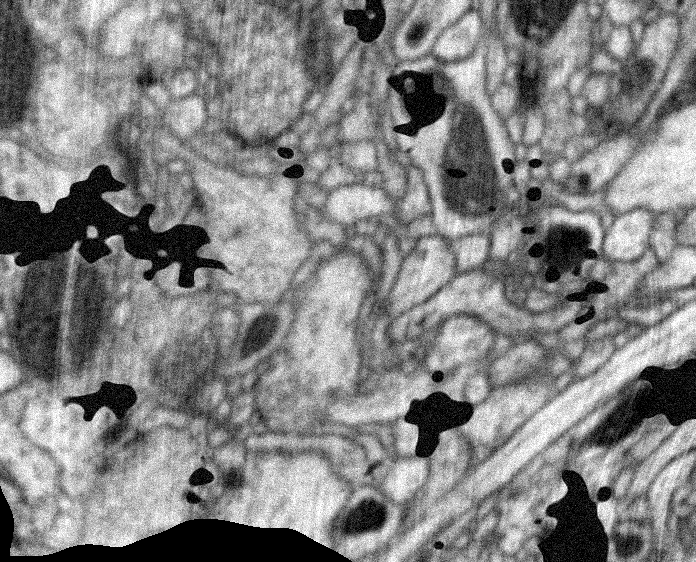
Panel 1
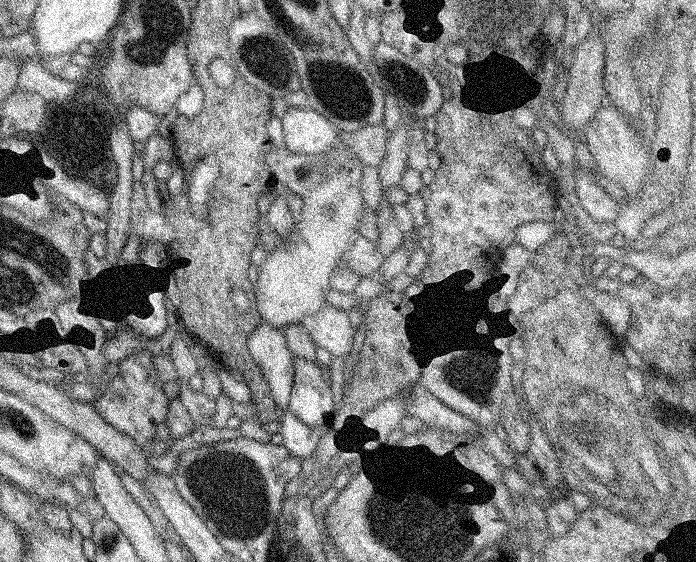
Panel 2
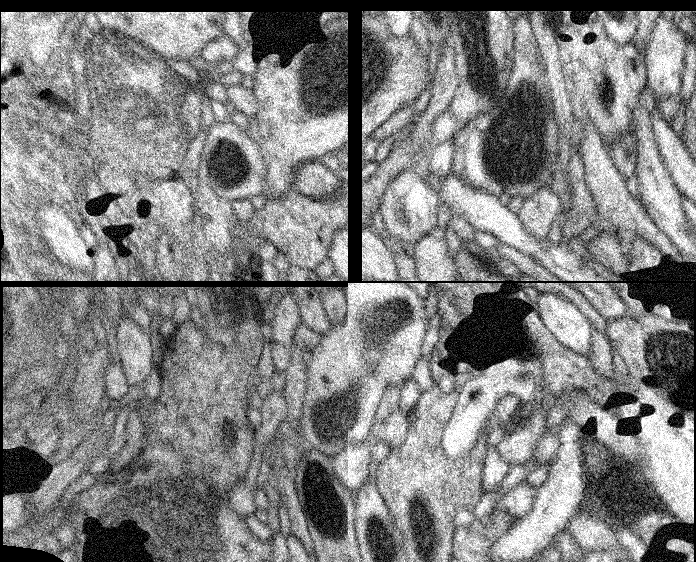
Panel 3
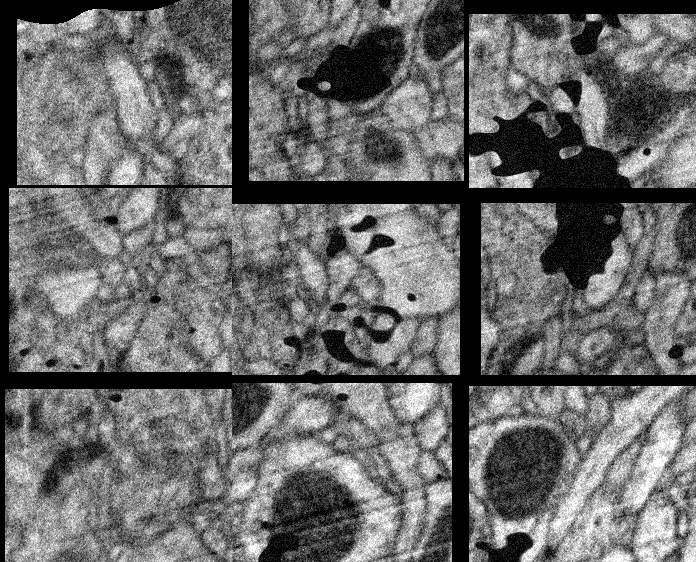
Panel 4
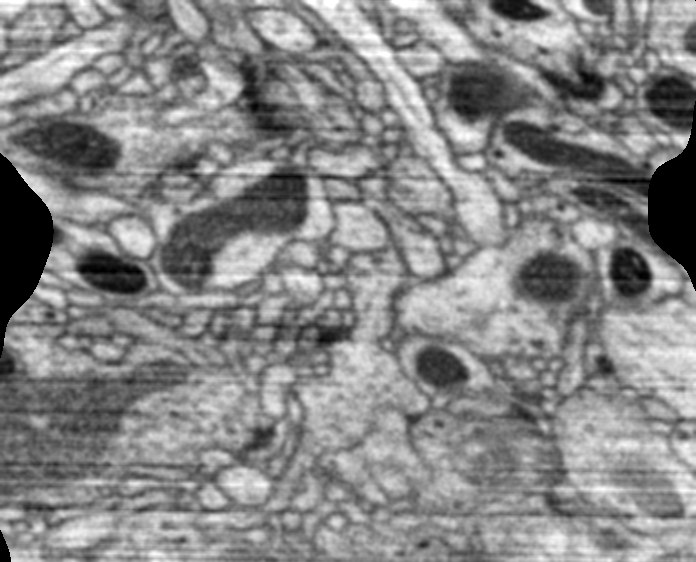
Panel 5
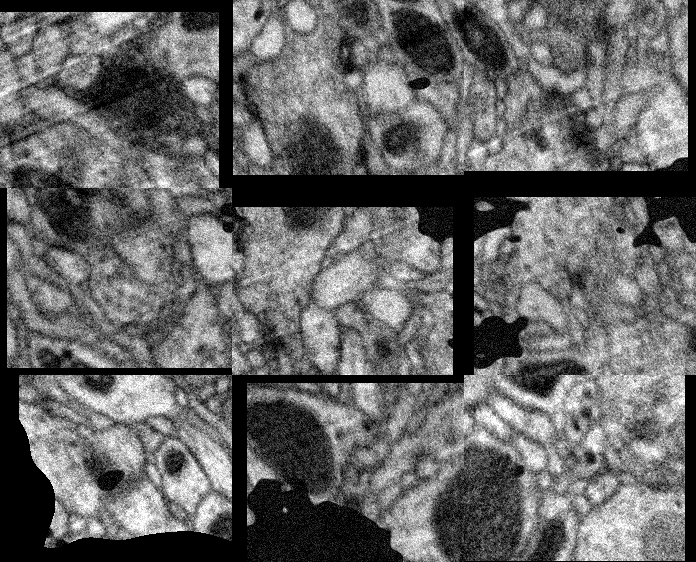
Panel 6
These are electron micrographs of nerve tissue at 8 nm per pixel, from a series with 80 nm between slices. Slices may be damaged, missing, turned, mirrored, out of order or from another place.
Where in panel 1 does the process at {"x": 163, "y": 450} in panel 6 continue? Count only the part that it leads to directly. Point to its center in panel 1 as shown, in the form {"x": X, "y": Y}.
{"x": 677, "y": 472}

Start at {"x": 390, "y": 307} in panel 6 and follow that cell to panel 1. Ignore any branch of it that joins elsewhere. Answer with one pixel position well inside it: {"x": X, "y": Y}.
{"x": 430, "y": 266}

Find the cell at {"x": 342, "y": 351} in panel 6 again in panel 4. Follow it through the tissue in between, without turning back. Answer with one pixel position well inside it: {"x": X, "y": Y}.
{"x": 414, "y": 390}

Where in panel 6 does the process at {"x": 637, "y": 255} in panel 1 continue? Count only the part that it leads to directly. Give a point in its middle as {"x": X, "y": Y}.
{"x": 217, "y": 252}

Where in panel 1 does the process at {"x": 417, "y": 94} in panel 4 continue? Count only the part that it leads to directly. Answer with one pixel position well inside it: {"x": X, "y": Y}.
{"x": 459, "y": 42}

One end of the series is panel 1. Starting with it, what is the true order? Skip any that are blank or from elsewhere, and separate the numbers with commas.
1, 5, 3, 4, 2, 6

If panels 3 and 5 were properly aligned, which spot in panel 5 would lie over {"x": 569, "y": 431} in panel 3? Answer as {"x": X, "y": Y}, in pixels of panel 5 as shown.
{"x": 170, "y": 25}

